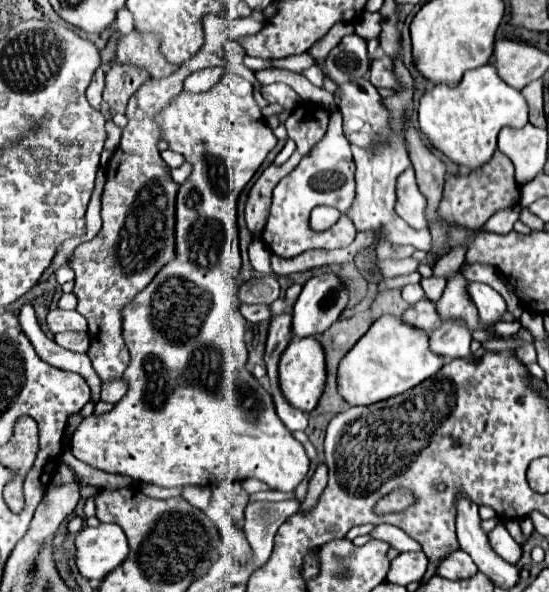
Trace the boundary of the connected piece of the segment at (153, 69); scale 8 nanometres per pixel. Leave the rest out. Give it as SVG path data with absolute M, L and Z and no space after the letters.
M130 32L122 36L116 52L118 64L130 64L146 70L150 78L164 78L172 74L176 68L166 64L158 52L158 42L152 36L138 36L138 32Z

